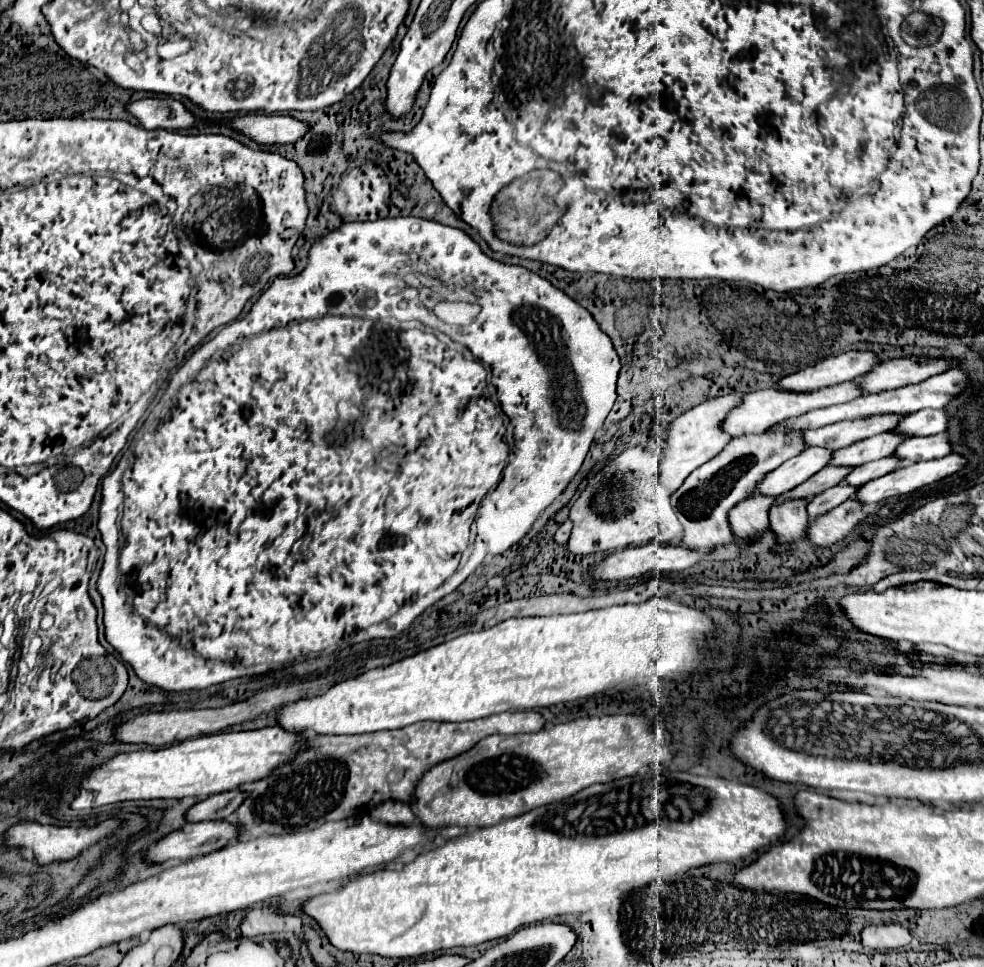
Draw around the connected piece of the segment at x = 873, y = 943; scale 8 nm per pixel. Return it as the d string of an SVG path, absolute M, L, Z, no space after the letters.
M890 923L890 925L868 925L862 929L862 947L872 949L872 951L894 951L908 947L912 941L908 929L902 925Z

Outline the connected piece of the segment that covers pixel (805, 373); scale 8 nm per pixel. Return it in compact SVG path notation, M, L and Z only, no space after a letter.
M848 351L836 357L828 357L788 377L782 377L778 385L782 391L808 393L814 389L824 389L824 387L832 387L838 383L854 381L862 373L870 371L874 363L876 359L874 359L874 353L870 351Z

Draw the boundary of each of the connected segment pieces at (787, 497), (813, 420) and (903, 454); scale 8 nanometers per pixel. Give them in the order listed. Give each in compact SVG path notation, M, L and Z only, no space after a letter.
M824 467L820 473L812 475L802 485L798 485L792 491L780 495L774 501L774 505L782 505L782 503L794 501L794 499L808 499L810 501L814 495L818 495L818 493L830 489L830 487L836 487L838 483L842 483L848 473L850 473L850 469L844 469L844 467Z
M950 369L946 373L928 377L926 381L900 387L896 391L888 391L888 393L880 393L880 395L862 395L862 397L848 401L848 403L840 403L840 405L824 407L824 409L814 409L814 411L804 413L800 417L790 417L786 421L780 421L780 423L772 425L770 429L772 429L772 433L776 433L776 431L806 431L806 429L818 429L818 427L824 427L830 423L846 421L846 419L864 419L864 417L888 415L888 413L908 415L908 413L916 413L920 409L942 409L954 397L954 393L960 393L966 385L968 385L968 377L964 377L964 373L960 369Z
M946 433L938 435L928 435L928 437L908 437L904 439L896 451L894 457L906 463L916 463L916 461L930 461L930 459L940 459L950 453L950 441Z

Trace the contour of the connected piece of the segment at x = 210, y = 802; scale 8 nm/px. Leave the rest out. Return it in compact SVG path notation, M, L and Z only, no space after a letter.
M234 789L234 791L226 791L226 793L218 793L218 795L212 795L200 803L196 803L186 819L190 823L194 821L208 821L208 819L230 819L236 809L246 801L248 793L240 791L240 789Z

